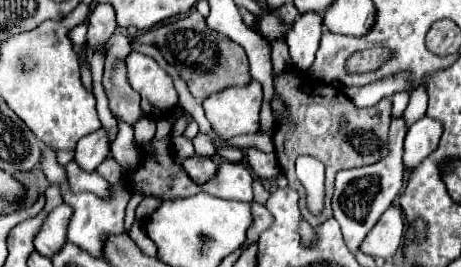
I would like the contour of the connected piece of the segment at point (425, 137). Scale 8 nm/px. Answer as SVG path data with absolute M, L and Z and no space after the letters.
M430 116L420 118L416 124L408 128L404 140L404 166L408 170L418 166L438 146L442 130L444 130L442 122Z

